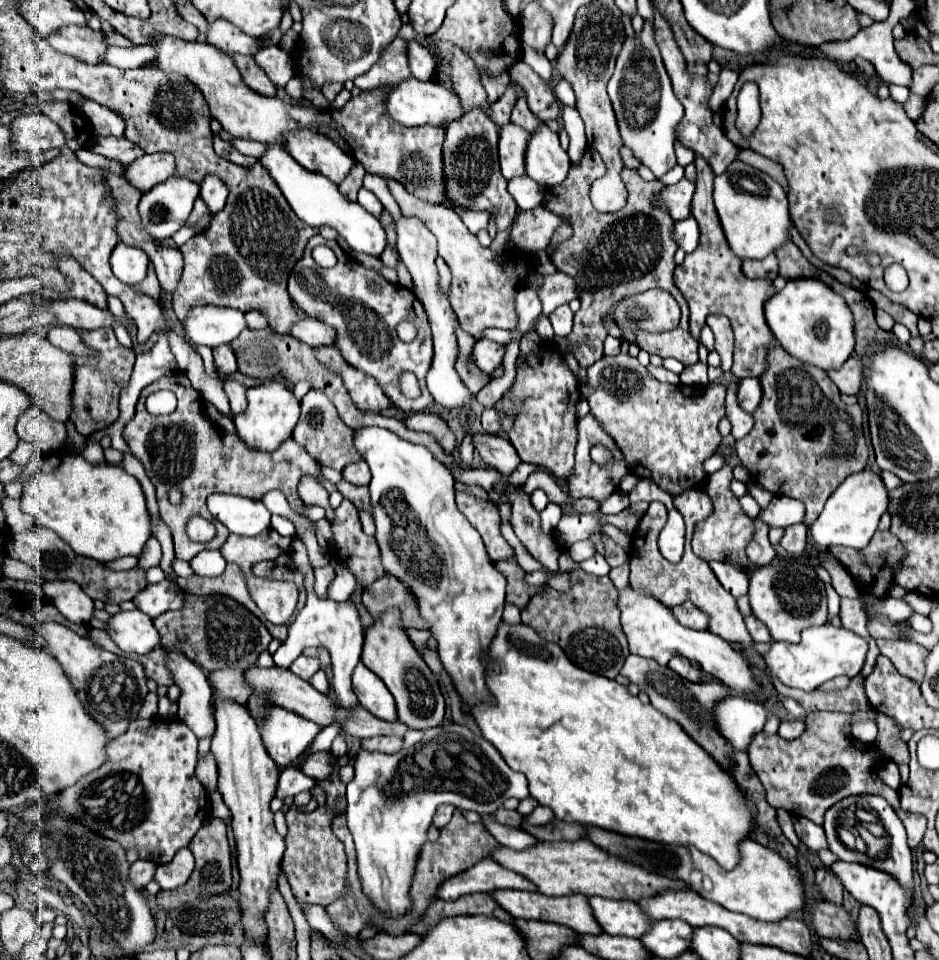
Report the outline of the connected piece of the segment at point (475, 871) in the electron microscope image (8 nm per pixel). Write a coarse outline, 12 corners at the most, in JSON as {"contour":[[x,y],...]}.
{"contour":[[487,857],[445,879],[437,897],[451,901],[495,889],[537,891],[525,877]]}

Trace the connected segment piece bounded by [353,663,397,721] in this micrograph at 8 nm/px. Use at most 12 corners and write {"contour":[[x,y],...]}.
{"contour":[[363,663],[353,671],[359,705],[397,721],[393,695]]}

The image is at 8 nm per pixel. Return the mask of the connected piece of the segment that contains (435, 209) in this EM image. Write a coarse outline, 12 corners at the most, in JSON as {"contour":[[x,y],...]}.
{"contour":[[387,187],[419,217],[451,267],[449,301],[461,327],[513,329],[519,283],[507,253],[481,247],[459,215]]}

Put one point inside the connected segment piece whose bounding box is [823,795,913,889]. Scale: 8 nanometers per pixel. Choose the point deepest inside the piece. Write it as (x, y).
(895, 858)

